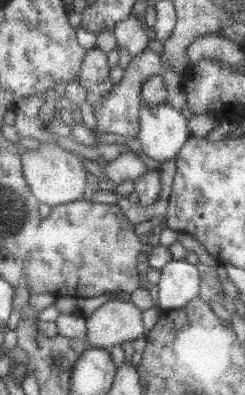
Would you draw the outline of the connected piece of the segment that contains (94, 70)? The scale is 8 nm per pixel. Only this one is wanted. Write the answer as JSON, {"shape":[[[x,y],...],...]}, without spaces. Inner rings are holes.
{"shape":[[[98,48],[90,49],[79,80],[88,89],[88,104],[96,109],[96,105],[100,105],[101,100],[111,96],[116,86],[112,80],[109,54]]]}

